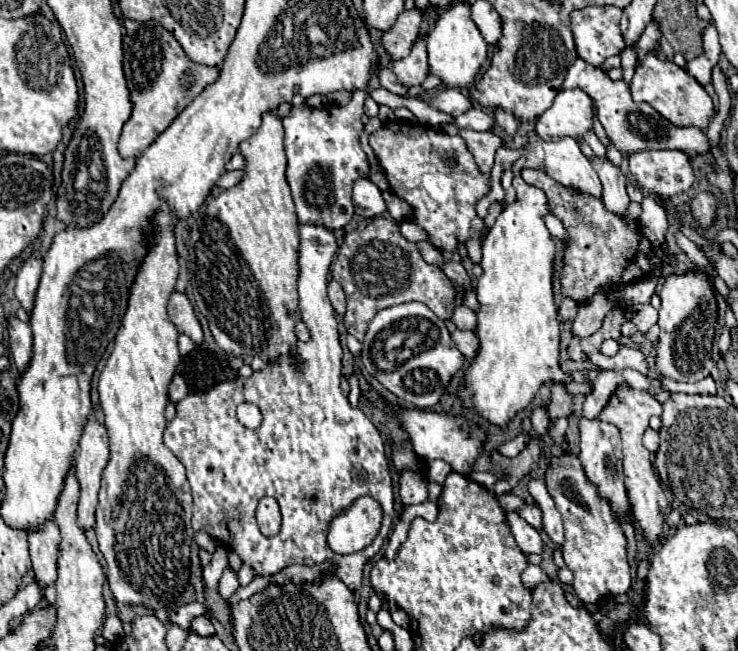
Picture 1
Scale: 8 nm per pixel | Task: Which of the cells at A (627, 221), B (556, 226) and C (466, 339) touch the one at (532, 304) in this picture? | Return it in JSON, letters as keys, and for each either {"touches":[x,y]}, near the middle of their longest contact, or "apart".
{"A":{"touches":[538,188]},"B":{"touches":[546,225]},"C":{"touches":[478,347]}}

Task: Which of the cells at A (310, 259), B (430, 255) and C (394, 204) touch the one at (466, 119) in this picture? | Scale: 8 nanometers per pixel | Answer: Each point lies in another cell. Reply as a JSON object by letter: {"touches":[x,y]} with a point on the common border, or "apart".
{"A":"apart","B":"apart","C":"apart"}

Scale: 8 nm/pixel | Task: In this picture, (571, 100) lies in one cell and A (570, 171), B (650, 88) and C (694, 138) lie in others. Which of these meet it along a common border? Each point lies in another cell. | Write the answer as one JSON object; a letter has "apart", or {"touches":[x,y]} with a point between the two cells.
{"A":{"touches":[555,140]},"B":"apart","C":{"touches":[586,94]}}

